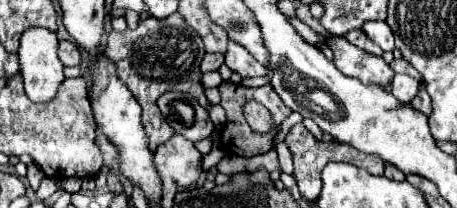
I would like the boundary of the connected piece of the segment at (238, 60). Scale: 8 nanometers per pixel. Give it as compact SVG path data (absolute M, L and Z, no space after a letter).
M229 42L227 54L225 54L225 64L231 68L231 72L239 74L241 78L251 78L251 76L269 76L267 68L259 64L241 44Z

